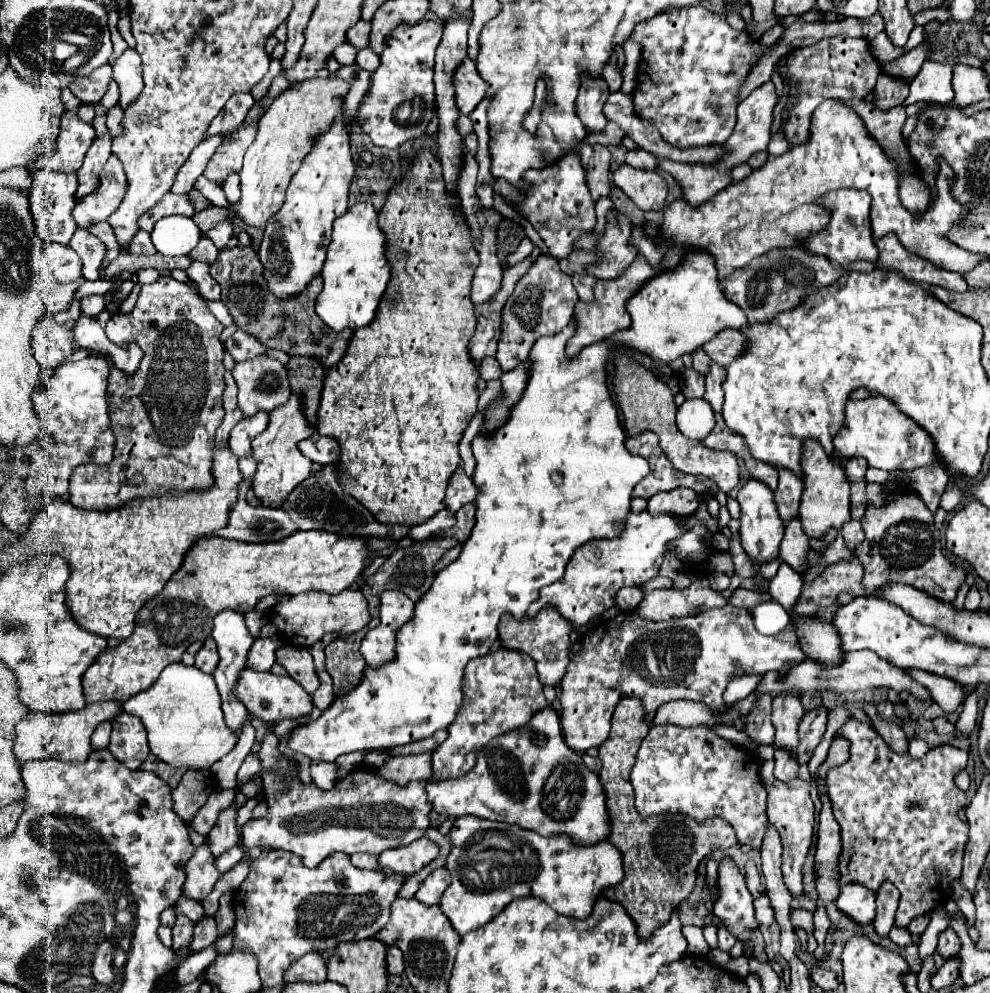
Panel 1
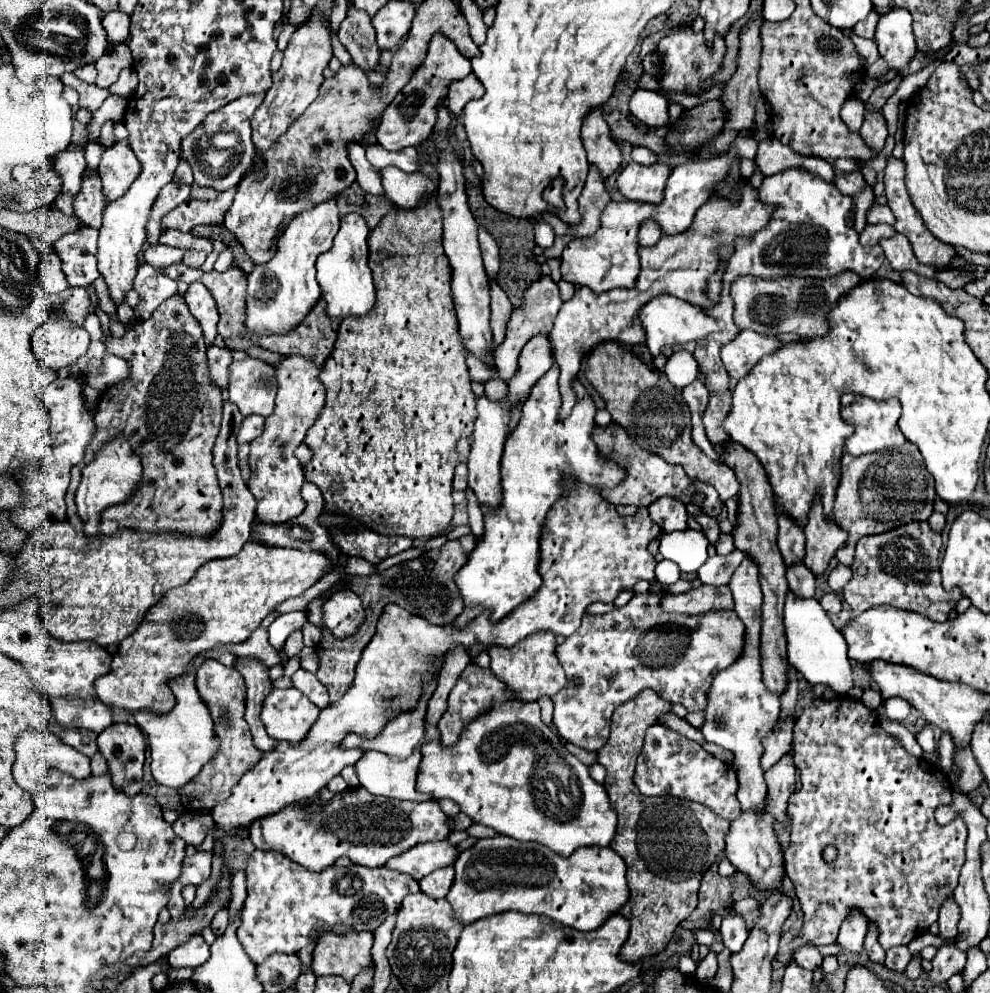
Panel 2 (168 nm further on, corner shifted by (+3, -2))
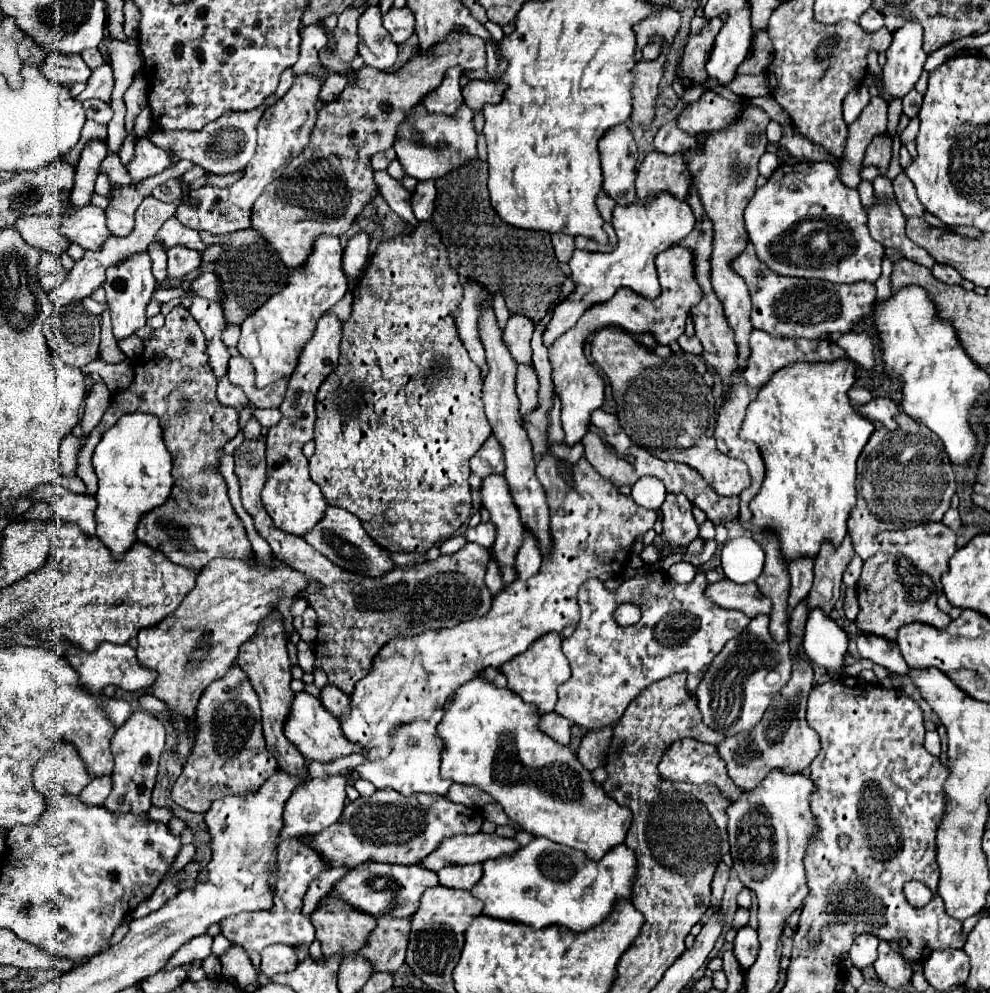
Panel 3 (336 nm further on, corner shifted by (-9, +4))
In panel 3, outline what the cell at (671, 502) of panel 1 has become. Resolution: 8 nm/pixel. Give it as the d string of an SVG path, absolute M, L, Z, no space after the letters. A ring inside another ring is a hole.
M666 494L660 506L662 514L662 536L668 540L666 548L688 546L698 536L698 524L692 516L692 504L682 494Z

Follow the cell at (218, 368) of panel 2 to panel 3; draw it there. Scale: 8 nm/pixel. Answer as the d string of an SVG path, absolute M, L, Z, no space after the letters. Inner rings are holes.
M222 376L222 380L218 380L218 400L232 408L248 406L248 400L246 400L242 388L230 384L230 380L226 380L226 376Z

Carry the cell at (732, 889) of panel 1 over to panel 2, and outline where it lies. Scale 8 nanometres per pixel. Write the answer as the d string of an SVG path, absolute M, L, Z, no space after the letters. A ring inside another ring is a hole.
M728 908L728 910L730 910L730 914L722 920L720 936L722 936L724 946L732 954L736 954L736 952L742 950L742 946L744 946L744 942L748 938L748 928L746 928L746 924L744 924L744 920L742 920L740 914L736 914L732 908Z

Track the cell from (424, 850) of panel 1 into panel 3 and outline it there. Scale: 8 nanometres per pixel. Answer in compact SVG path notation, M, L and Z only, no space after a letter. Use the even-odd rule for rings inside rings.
M470 834L470 836L454 836L442 840L442 844L422 860L422 868L438 872L444 866L458 864L474 864L490 858L498 858L502 854L510 854L520 846L512 838L500 838L496 834Z

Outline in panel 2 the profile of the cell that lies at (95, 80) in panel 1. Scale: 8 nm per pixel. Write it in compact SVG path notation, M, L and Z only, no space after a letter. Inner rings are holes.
M88 62L88 64L80 66L80 68L76 68L74 74L76 74L78 78L82 78L84 82L94 82L94 78L96 78L96 68L94 68L92 62Z

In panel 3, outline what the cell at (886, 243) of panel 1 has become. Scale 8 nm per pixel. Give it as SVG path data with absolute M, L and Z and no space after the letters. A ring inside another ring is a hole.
M878 176L874 180L874 194L878 196L878 206L866 209L867 226L870 228L872 238L886 248L898 250L906 260L932 268L936 264L934 258L930 258L930 254L924 248L920 248L906 236L906 226L904 226L906 218L902 216L894 200L892 180L888 176Z

